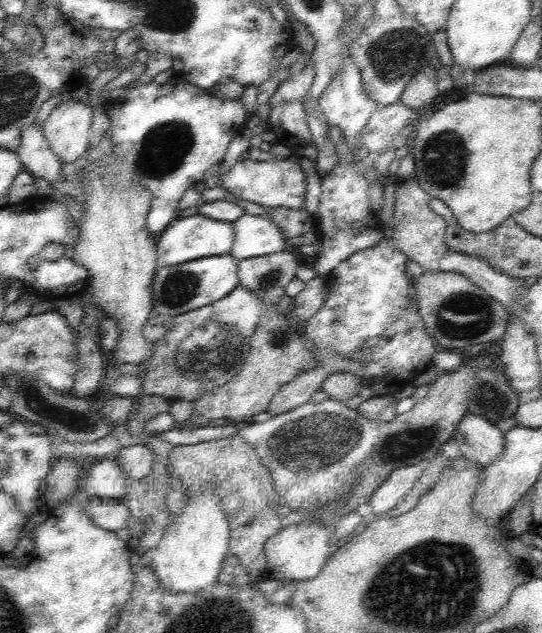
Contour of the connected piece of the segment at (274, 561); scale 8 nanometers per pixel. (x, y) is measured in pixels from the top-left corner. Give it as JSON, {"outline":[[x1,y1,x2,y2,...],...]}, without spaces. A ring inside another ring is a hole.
{"outline":[[289,521,285,522,281,531,273,535,273,538,264,545,267,564,262,577,294,582,317,577,327,564,328,547,333,541,332,530,323,525,315,525,315,523,289,525]]}

